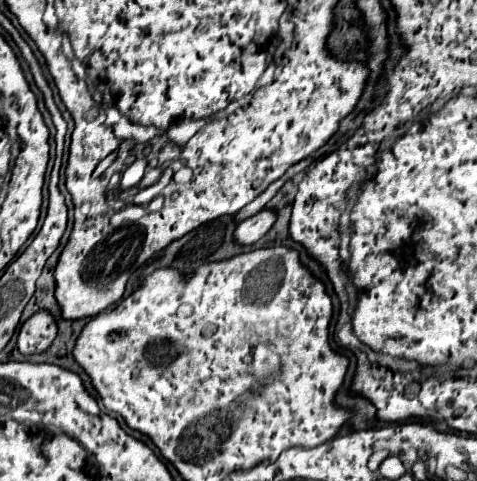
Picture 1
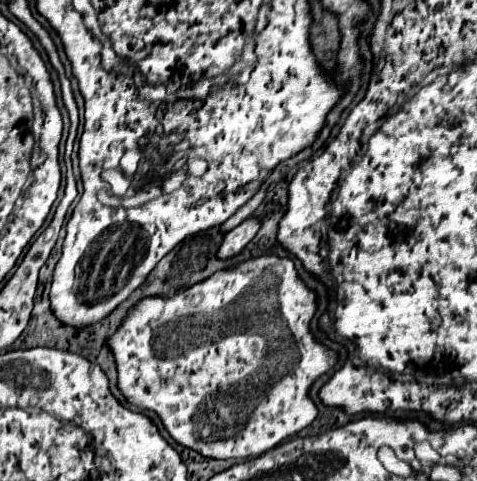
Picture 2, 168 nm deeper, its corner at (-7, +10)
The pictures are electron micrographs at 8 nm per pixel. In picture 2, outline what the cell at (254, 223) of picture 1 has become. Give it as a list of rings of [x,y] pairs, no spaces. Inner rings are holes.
[[[251,217],[251,219],[243,221],[239,227],[235,227],[231,233],[227,233],[225,239],[223,239],[223,243],[221,243],[221,247],[219,247],[217,257],[221,261],[225,261],[225,259],[231,259],[231,257],[239,255],[245,249],[245,245],[257,235],[259,225],[261,225],[259,219]]]

